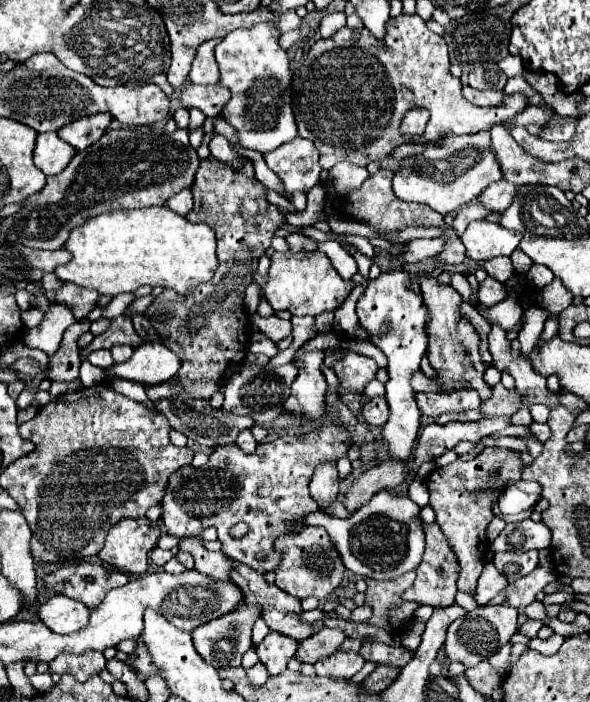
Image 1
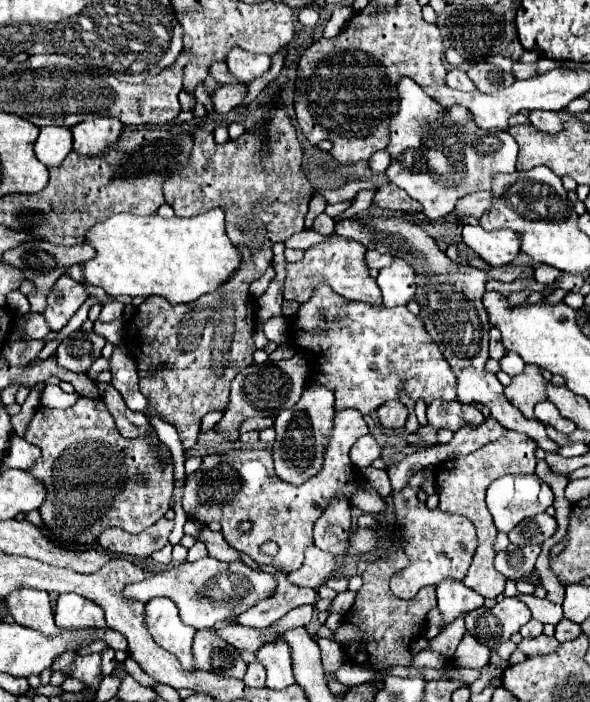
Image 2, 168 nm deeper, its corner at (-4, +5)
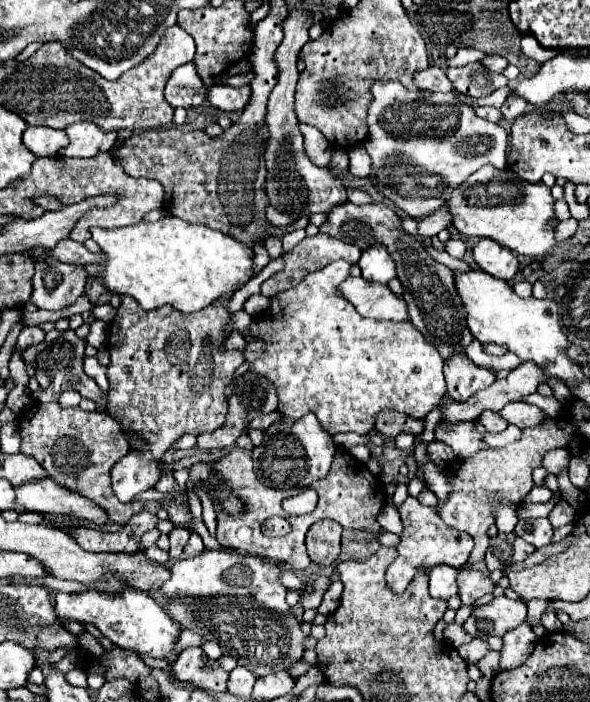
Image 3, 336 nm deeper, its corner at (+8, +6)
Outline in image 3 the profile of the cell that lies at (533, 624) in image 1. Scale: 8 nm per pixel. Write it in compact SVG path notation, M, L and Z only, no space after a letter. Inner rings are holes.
M526 622L520 624L516 630L504 634L504 646L500 651L500 668L512 670L520 666L528 658L528 654L532 654L532 646L536 646L536 634Z

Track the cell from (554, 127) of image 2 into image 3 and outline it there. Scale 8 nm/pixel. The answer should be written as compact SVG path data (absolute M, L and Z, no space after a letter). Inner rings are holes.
M508 98L500 110L506 120L516 120L526 112L526 102L522 98Z

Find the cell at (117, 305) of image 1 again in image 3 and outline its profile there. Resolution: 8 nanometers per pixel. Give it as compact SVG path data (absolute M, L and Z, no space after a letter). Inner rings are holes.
M96 318L90 326L92 326L92 330L90 330L90 334L86 336L86 342L92 344L92 346L96 346L98 350L106 348L106 328L108 328L108 324L102 322L100 318Z

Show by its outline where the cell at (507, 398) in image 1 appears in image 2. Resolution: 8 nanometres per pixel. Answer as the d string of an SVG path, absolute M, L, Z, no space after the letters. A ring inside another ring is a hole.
M526 365L526 369L512 379L512 383L504 389L504 397L522 411L524 417L534 419L534 405L546 401L542 369L536 365Z

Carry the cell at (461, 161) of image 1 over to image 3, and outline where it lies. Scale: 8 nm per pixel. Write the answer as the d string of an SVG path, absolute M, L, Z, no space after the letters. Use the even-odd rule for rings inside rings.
M398 80L374 82L372 84L372 104L368 110L368 138L364 146L372 158L372 184L390 198L402 212L414 220L436 212L444 206L450 194L468 180L470 174L490 164L498 170L506 166L506 130L500 124L492 124L474 114L474 108L462 104L452 92L410 92Z

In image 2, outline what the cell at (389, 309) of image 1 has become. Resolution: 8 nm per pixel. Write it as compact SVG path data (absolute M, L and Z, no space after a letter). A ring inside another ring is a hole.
M394 257L392 265L380 269L378 279L376 279L382 297L384 297L384 307L396 307L396 305L406 305L416 291L414 285L414 273L404 259Z

